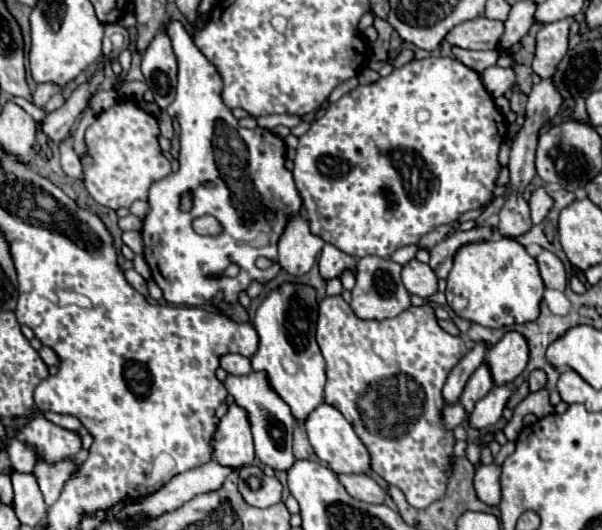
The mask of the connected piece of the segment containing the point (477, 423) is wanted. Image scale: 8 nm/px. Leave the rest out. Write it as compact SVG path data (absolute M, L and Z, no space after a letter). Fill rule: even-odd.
M493 386L487 396L483 396L479 402L475 402L473 412L469 412L469 416L467 416L469 426L477 428L477 430L493 428L499 422L509 396L511 396L511 390L507 386Z

